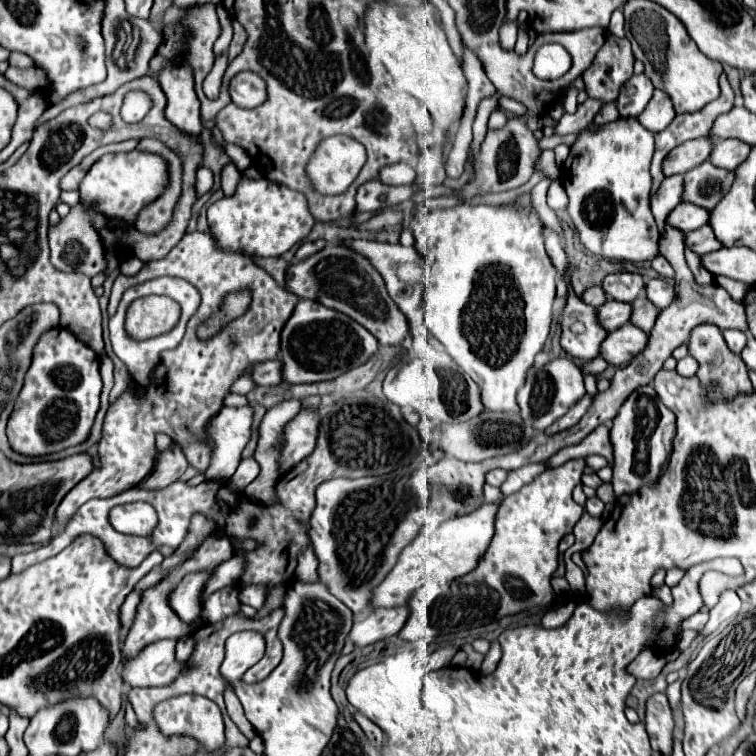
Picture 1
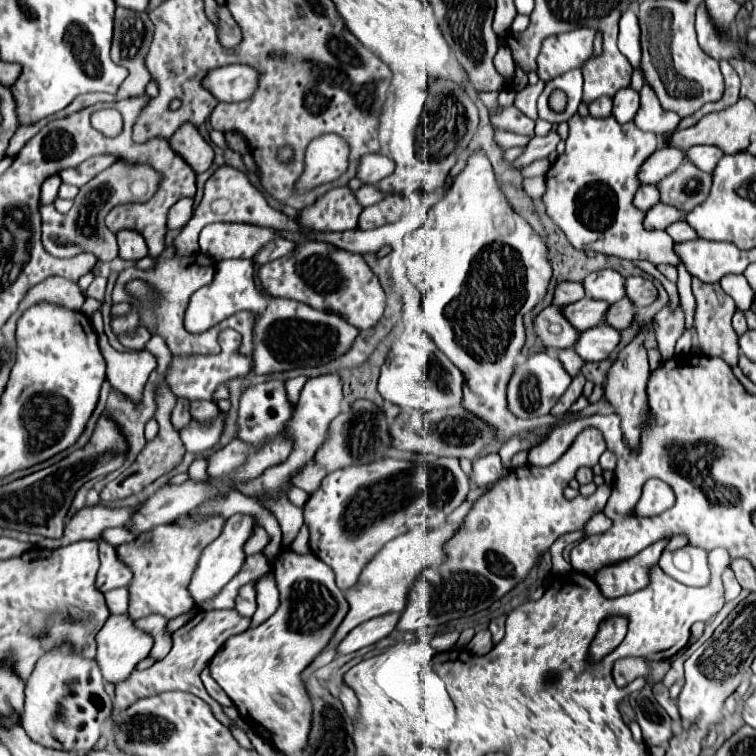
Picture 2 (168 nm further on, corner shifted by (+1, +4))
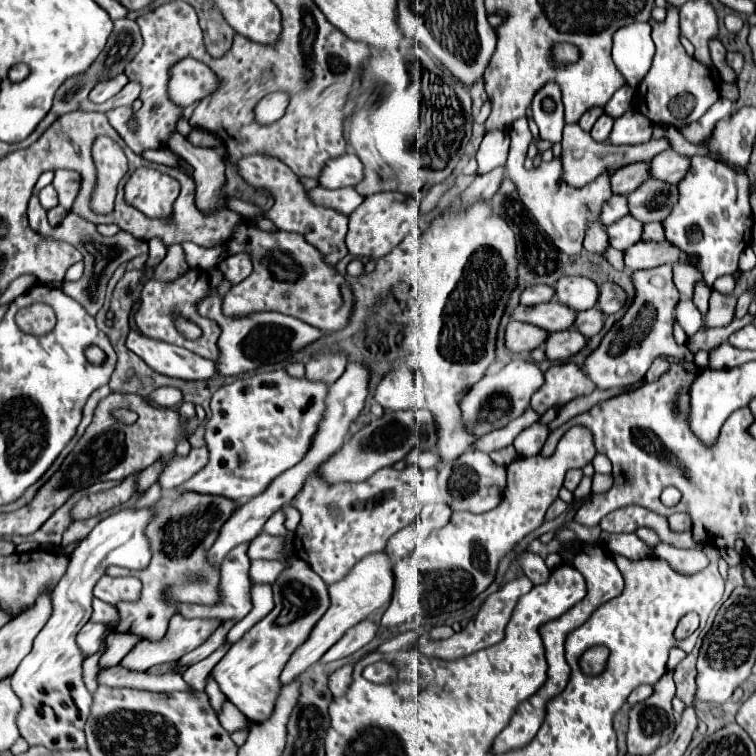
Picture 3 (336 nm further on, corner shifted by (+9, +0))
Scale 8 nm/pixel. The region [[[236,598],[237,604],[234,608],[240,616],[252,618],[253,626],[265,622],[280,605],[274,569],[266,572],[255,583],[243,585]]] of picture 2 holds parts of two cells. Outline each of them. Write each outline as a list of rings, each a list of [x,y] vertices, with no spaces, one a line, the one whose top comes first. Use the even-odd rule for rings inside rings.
[[[272,569],[254,583],[257,611],[253,614],[252,625],[258,626],[271,617],[280,605],[280,592],[276,586],[275,571]]]
[[[254,583],[245,584],[240,590],[238,590],[237,604],[235,604],[235,610],[237,610],[240,616],[252,618],[253,614],[257,611],[256,592],[254,590]]]

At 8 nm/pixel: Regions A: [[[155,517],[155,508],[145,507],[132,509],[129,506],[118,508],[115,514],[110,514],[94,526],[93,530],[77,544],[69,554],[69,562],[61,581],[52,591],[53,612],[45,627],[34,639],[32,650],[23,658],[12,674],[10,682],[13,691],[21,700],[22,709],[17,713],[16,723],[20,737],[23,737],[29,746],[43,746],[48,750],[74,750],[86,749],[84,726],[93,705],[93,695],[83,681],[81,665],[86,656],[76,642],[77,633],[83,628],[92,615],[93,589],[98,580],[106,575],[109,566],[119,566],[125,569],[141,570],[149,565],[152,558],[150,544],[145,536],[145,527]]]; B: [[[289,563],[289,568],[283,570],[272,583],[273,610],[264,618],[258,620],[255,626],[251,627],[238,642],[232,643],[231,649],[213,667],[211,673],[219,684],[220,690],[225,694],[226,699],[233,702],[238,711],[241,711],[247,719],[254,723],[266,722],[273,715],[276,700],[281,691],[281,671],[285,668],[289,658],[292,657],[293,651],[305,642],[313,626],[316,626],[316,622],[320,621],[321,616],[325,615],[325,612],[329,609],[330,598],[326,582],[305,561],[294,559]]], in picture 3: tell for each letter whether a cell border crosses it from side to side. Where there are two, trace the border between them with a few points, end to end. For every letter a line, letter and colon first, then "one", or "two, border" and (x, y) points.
A: one
B: one

